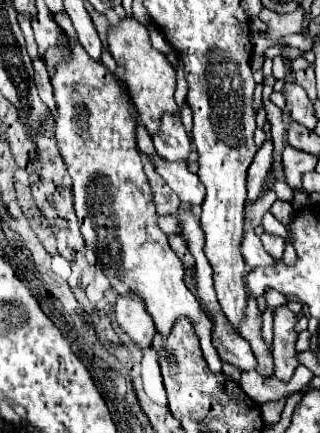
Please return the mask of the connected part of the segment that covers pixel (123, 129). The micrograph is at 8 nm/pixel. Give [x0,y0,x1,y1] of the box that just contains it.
[52,42,222,374]

